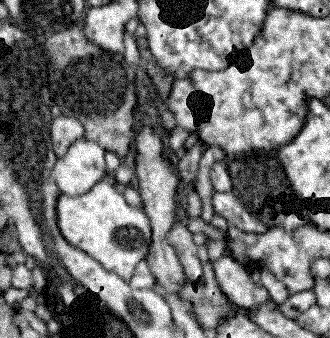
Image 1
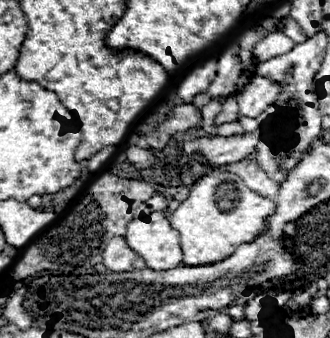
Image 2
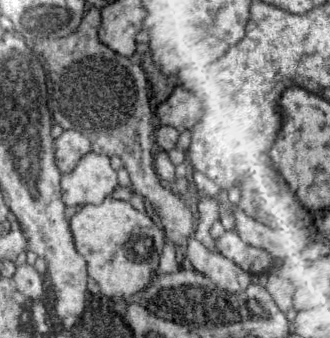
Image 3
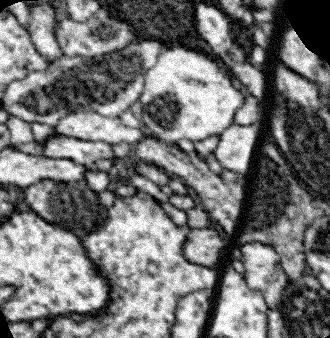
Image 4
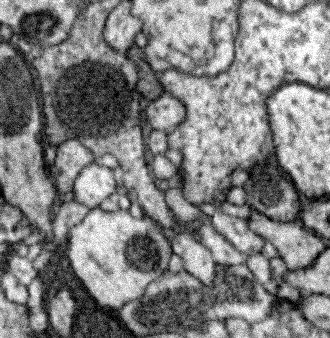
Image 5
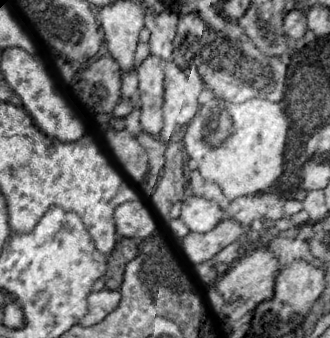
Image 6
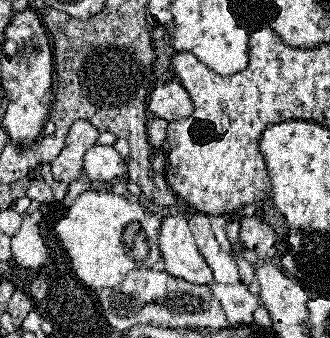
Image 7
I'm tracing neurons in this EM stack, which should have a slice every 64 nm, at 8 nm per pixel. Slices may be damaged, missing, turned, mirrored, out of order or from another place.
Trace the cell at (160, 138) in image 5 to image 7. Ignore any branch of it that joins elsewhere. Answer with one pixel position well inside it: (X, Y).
(157, 132)

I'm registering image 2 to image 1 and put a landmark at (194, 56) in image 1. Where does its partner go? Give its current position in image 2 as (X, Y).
(65, 148)

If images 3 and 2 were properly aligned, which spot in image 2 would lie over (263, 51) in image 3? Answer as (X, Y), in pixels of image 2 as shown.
(68, 75)

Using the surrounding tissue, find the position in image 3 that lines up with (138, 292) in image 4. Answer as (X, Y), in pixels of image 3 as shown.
(248, 87)

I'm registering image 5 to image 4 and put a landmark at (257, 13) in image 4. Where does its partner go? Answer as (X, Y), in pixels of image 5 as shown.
(21, 302)

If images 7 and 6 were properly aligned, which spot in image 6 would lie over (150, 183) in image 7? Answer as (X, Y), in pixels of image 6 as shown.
(171, 166)

